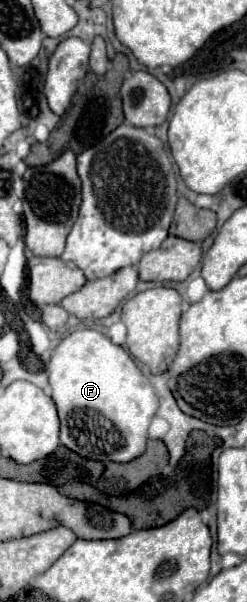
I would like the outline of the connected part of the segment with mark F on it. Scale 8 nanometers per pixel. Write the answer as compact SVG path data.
M78 329L66 335L54 349L48 363L52 399L60 415L60 441L74 453L96 461L126 463L140 457L146 449L148 425L158 409L158 397L148 377L138 369L126 349L112 343L96 329Z

